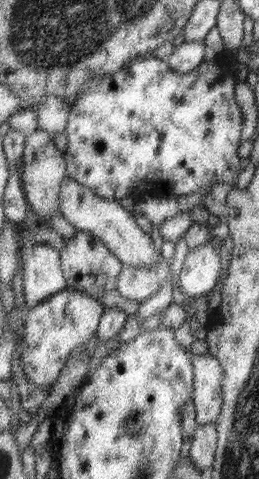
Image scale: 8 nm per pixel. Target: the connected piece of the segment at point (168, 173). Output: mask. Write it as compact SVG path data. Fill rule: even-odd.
M155 53L152 56L137 58L129 66L121 69L119 72L97 76L95 80L89 80L89 85L81 92L81 96L75 100L73 105L69 105L71 116L67 122L68 147L64 153L64 159L67 163L67 176L79 181L82 185L91 188L100 198L118 201L120 199L135 199L141 195L149 193L149 183L151 183L151 193L159 197L171 197L171 195L191 195L197 191L211 189L215 182L227 183L233 185L233 181L239 177L242 172L242 158L239 158L239 147L241 147L241 127L243 127L243 113L237 105L235 97L235 87L237 85L227 85L227 77L233 75L231 65L219 65L214 60L203 62L197 69L189 73L180 74L175 72L168 62L157 58Z

